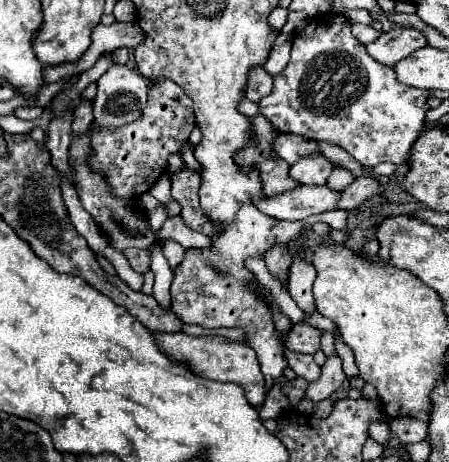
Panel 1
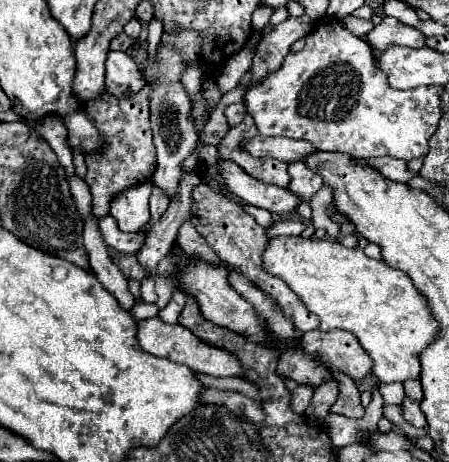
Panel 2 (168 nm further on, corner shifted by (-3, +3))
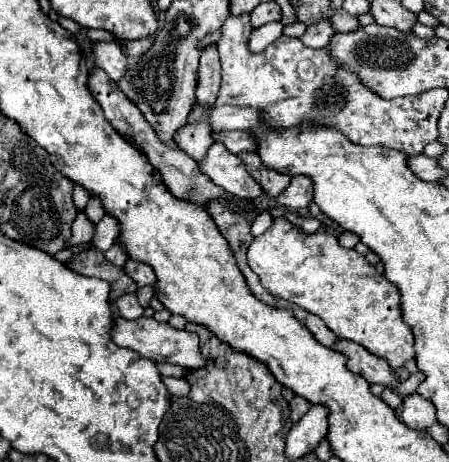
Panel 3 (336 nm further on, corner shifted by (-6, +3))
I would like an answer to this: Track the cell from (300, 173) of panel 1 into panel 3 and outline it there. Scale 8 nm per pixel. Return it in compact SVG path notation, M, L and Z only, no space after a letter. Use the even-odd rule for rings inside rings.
M293 176L285 192L277 196L277 202L287 208L307 208L313 200L313 182L307 176Z

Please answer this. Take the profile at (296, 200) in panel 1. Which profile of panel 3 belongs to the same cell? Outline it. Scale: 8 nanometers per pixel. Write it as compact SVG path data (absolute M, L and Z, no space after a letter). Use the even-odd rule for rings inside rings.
M215 142L209 148L209 152L207 152L205 160L199 164L199 168L217 186L221 186L225 192L229 192L231 196L235 196L239 200L251 202L265 194L263 188L245 170L243 160L239 156L227 152L227 148L223 148L221 142Z

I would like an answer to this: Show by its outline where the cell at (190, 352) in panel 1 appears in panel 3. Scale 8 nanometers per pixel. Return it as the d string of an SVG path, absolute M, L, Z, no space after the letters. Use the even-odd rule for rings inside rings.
M145 316L135 318L135 320L115 318L115 330L111 336L113 336L117 346L135 350L141 356L151 358L155 362L171 362L171 364L179 364L179 366L189 368L189 370L205 366L205 360L203 360L201 350L199 350L199 336L195 332L177 330L177 328L169 326L167 322L157 322L155 318L145 318Z

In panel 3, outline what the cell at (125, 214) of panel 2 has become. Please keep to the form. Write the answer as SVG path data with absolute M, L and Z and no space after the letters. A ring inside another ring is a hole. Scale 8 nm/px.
M105 214L105 216L101 218L101 222L97 224L97 232L95 232L95 236L93 236L91 242L93 242L97 248L101 248L101 250L109 250L119 234L121 234L119 220L117 220L115 216Z

